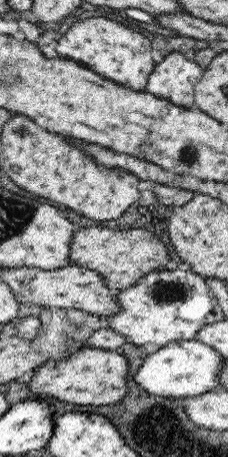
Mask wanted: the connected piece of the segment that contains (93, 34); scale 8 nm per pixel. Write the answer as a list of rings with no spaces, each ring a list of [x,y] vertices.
[[[90,17],[72,27],[64,29],[64,35],[58,35],[58,55],[82,63],[84,67],[112,79],[120,85],[126,85],[134,91],[144,91],[149,75],[157,63],[152,58],[152,44],[142,33],[129,29],[126,25],[104,17]]]

